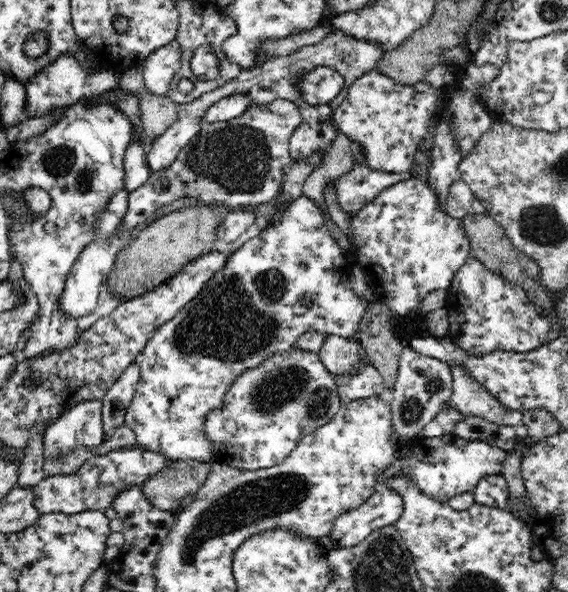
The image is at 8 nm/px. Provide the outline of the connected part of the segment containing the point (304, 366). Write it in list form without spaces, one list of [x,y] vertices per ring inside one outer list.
[[[292,348],[285,353],[267,356],[258,366],[246,369],[235,378],[224,396],[222,406],[212,409],[205,418],[205,435],[213,444],[215,462],[240,470],[270,468],[282,464],[282,460],[290,456],[302,437],[326,424],[338,412],[340,405],[336,381],[318,353]]]

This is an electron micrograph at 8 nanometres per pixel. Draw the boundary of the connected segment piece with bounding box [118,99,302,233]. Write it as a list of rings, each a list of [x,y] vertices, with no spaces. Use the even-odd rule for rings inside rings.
[[[276,99],[263,105],[252,105],[242,116],[232,120],[215,123],[204,122],[190,142],[180,149],[176,160],[166,168],[149,174],[149,179],[140,188],[128,194],[128,212],[122,220],[124,228],[118,231],[125,233],[138,225],[144,224],[158,208],[172,204],[179,198],[197,198],[200,203],[212,206],[215,209],[231,206],[257,206],[272,202],[279,195],[284,176],[283,168],[292,164],[290,156],[289,140],[292,132],[298,128],[302,120],[300,107],[296,103],[286,99]]]

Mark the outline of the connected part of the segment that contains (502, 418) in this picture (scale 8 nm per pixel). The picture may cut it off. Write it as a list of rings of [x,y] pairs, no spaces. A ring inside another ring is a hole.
[[[451,366],[452,395],[449,406],[466,417],[480,417],[494,424],[516,426],[522,424],[523,414],[508,410],[498,399],[488,395],[482,382],[476,382],[463,368]]]

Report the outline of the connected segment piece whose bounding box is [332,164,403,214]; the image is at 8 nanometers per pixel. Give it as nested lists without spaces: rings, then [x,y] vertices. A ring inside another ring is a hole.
[[[354,165],[352,170],[333,180],[337,204],[344,212],[354,214],[390,185],[402,180],[402,173],[372,170],[366,165]]]

